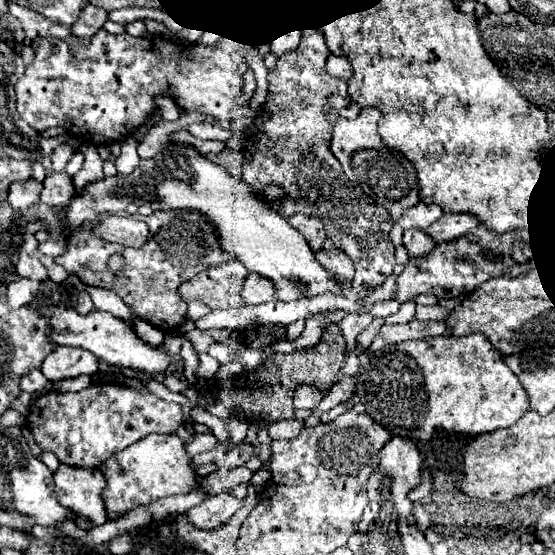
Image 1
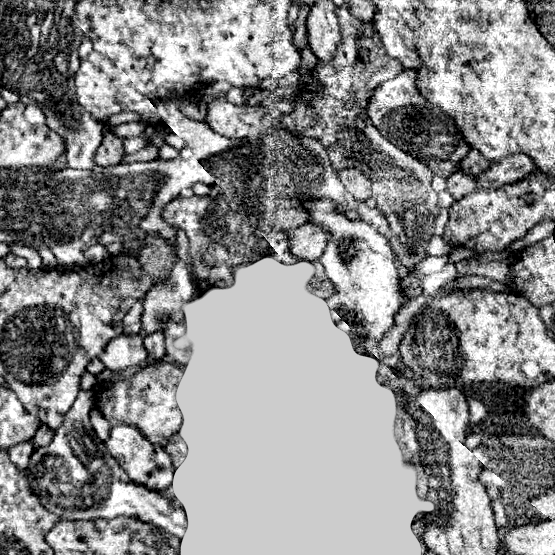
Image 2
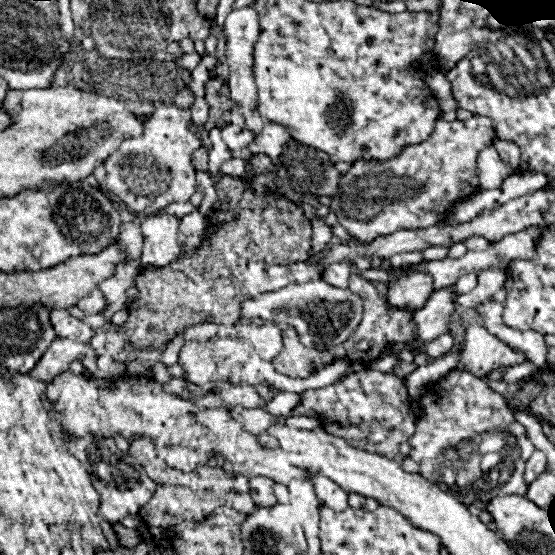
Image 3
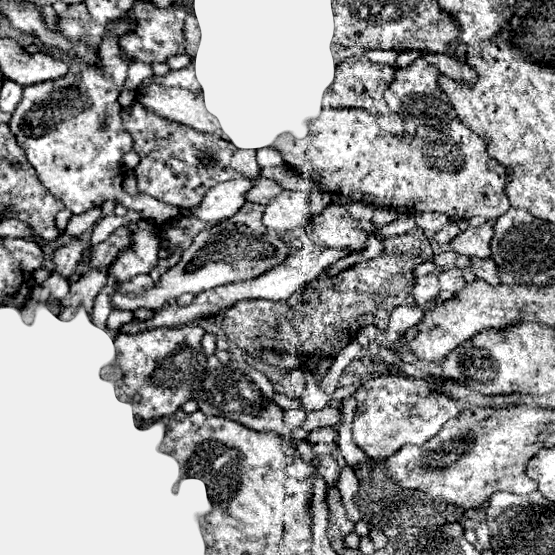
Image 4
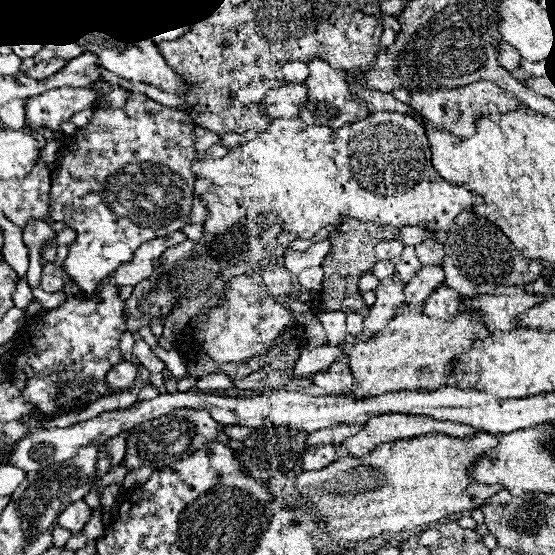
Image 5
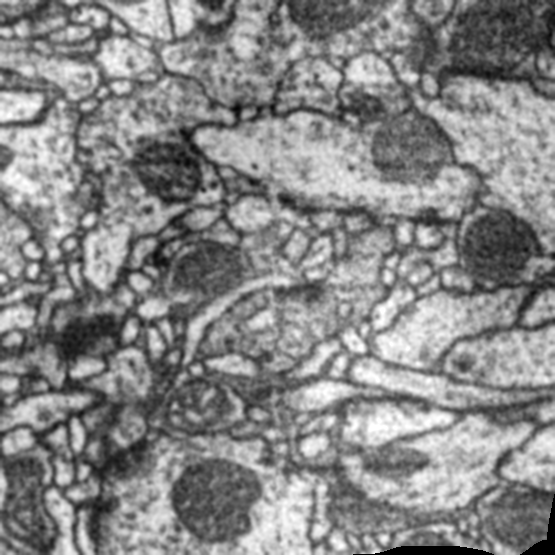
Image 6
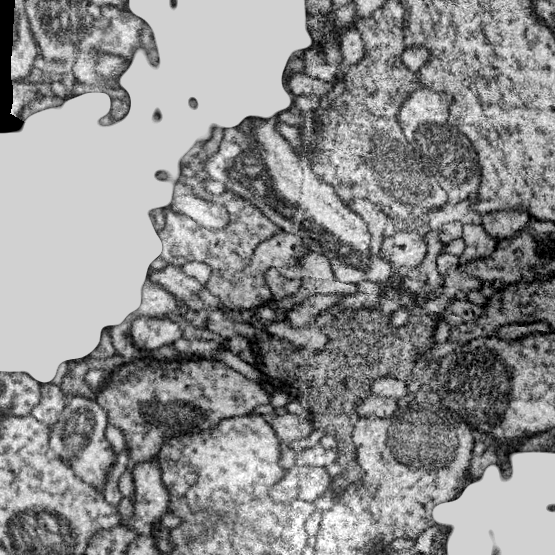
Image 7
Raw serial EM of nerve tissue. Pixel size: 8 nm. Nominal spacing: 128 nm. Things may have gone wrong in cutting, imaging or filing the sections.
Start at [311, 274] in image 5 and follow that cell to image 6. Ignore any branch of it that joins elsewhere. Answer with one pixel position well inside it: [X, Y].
[341, 237]

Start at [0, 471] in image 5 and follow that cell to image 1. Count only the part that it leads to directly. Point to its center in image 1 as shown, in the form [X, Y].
[18, 489]

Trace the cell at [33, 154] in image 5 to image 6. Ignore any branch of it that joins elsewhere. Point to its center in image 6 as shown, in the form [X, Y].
[5, 106]

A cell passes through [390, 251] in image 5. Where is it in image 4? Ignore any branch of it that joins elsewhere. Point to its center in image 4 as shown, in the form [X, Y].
[431, 223]

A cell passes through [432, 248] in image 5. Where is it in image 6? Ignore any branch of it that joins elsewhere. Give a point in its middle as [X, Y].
[428, 235]

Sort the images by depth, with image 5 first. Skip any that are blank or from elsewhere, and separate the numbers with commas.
5, 6, 4, 3, 7, 1, 2

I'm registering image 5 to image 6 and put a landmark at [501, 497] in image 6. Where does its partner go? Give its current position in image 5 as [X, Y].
[503, 497]

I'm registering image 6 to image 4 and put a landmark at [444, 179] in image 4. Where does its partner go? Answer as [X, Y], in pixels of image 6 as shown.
[409, 178]

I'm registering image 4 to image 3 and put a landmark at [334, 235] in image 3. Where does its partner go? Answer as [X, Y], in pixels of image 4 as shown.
[214, 333]

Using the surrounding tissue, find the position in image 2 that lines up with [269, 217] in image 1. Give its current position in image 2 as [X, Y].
[305, 178]

